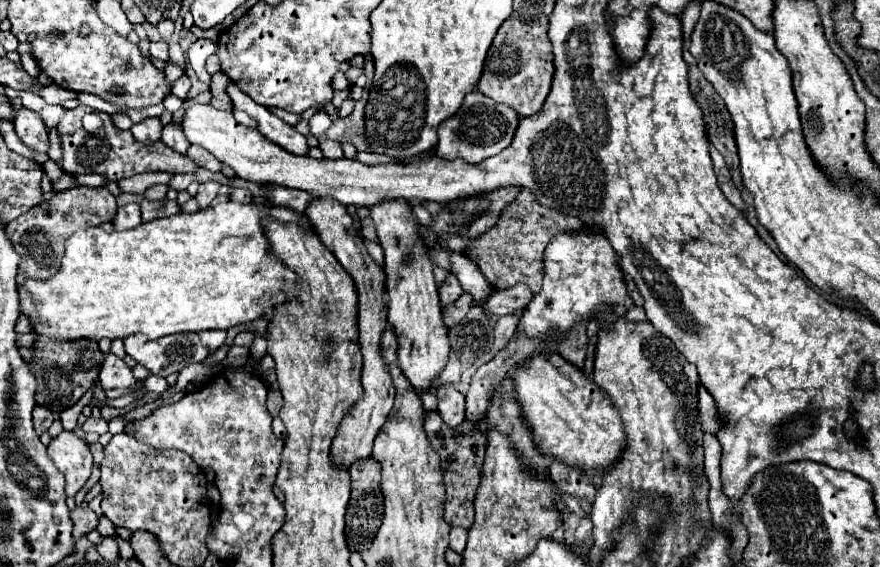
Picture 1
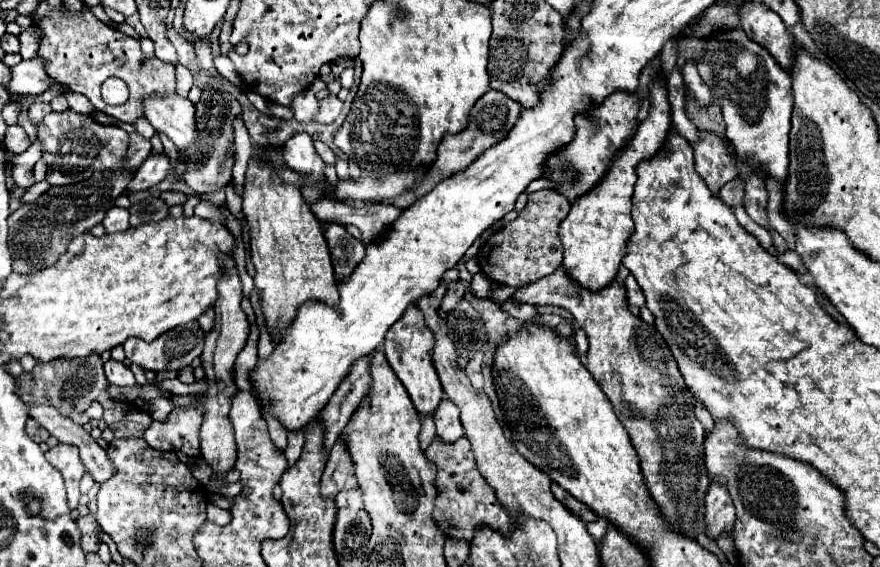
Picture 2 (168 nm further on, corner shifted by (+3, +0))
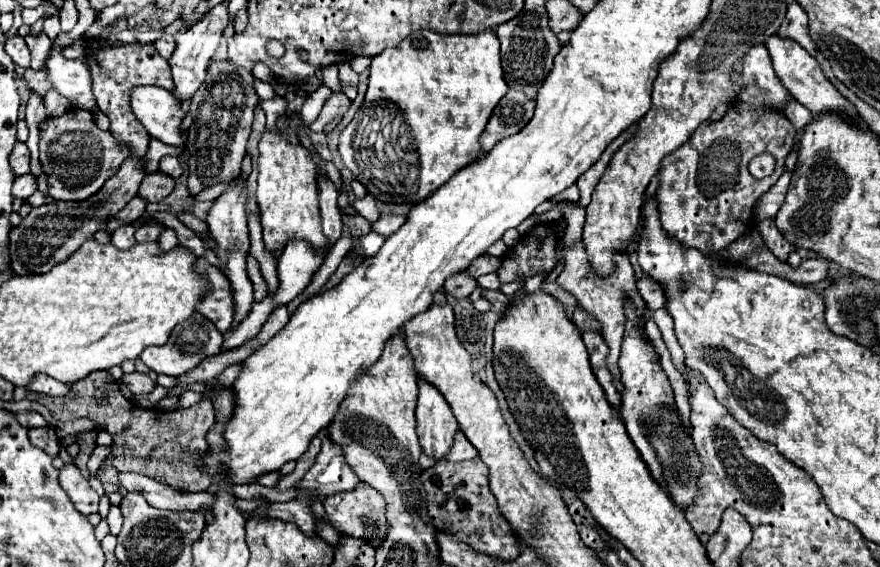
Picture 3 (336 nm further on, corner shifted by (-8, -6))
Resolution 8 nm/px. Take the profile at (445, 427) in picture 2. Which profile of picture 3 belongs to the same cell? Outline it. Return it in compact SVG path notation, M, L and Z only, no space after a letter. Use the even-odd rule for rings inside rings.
M457 430L455 440L453 440L453 446L451 446L451 450L447 452L445 458L451 460L451 462L461 462L461 460L471 460L475 456L477 456L475 446L465 438L465 434L461 430Z

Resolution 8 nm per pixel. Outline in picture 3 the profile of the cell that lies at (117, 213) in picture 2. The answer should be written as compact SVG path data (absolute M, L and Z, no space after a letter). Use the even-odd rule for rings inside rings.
M123 224L123 226L119 226L115 232L113 232L113 238L111 238L111 242L117 246L117 248L121 248L121 250L127 250L127 248L131 248L133 244L135 244L135 226L133 224Z

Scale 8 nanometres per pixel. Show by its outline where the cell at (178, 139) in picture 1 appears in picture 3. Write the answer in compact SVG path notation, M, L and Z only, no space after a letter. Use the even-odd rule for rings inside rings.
M135 196L115 218L111 218L111 222L107 224L107 232L113 232L113 230L119 228L121 224L131 224L131 222L135 222L135 220L145 212L145 206L147 206L147 200Z

